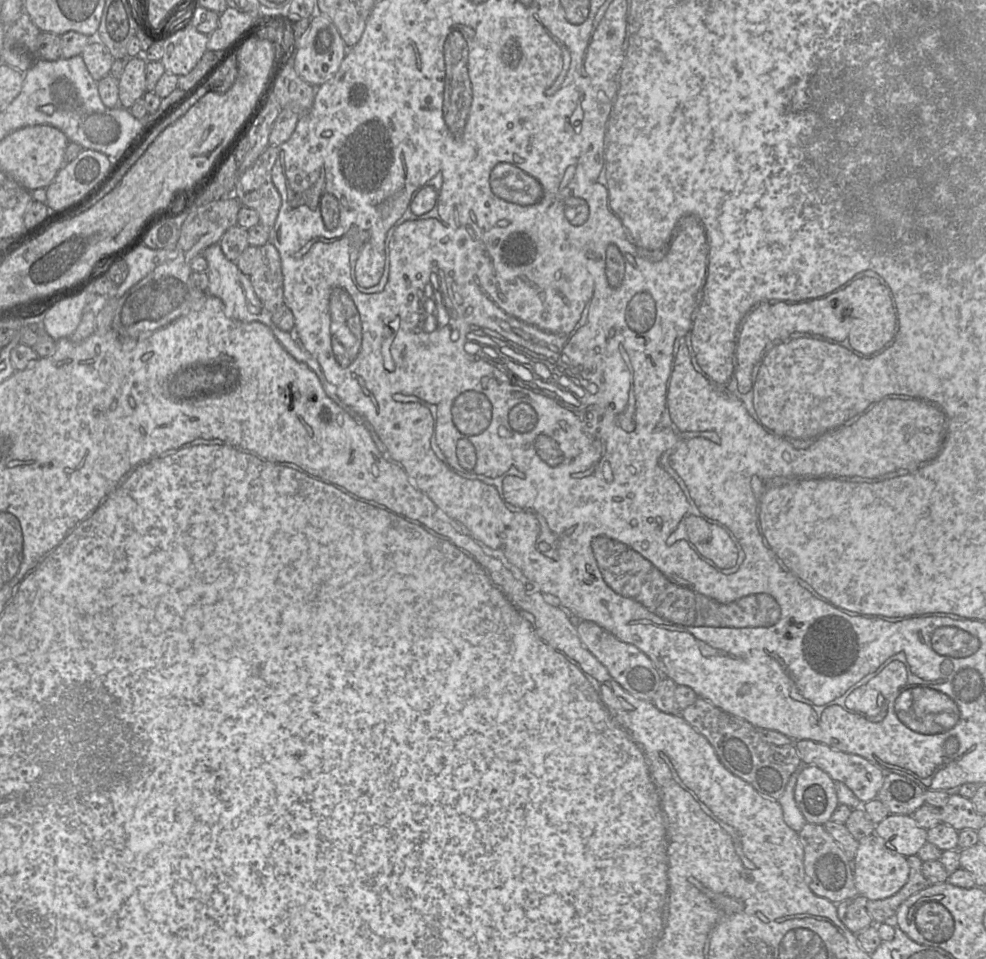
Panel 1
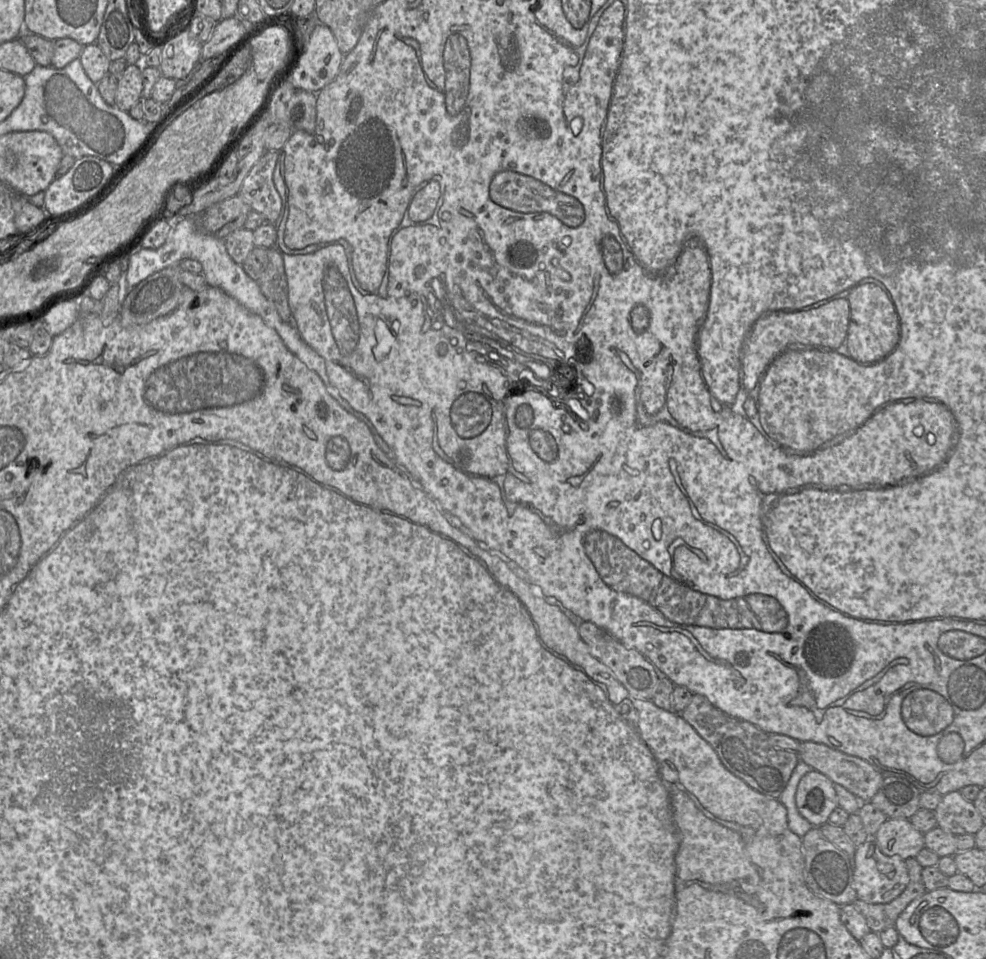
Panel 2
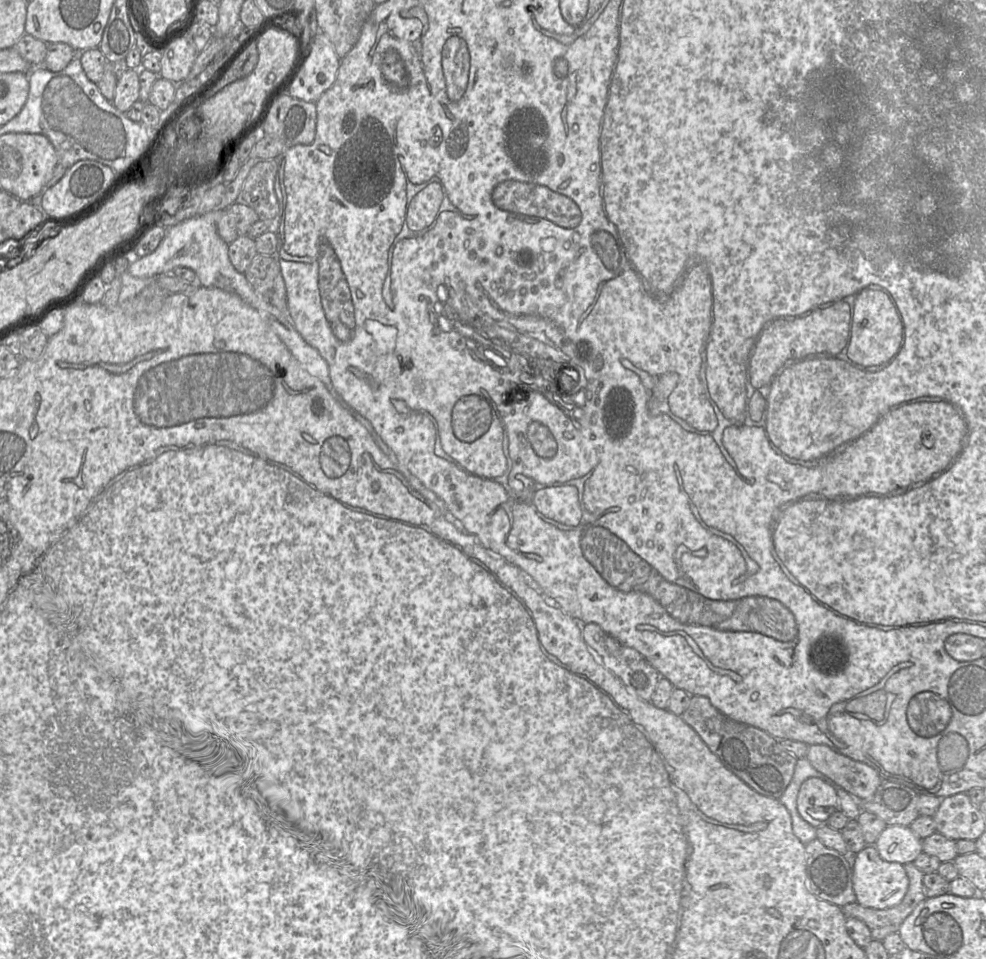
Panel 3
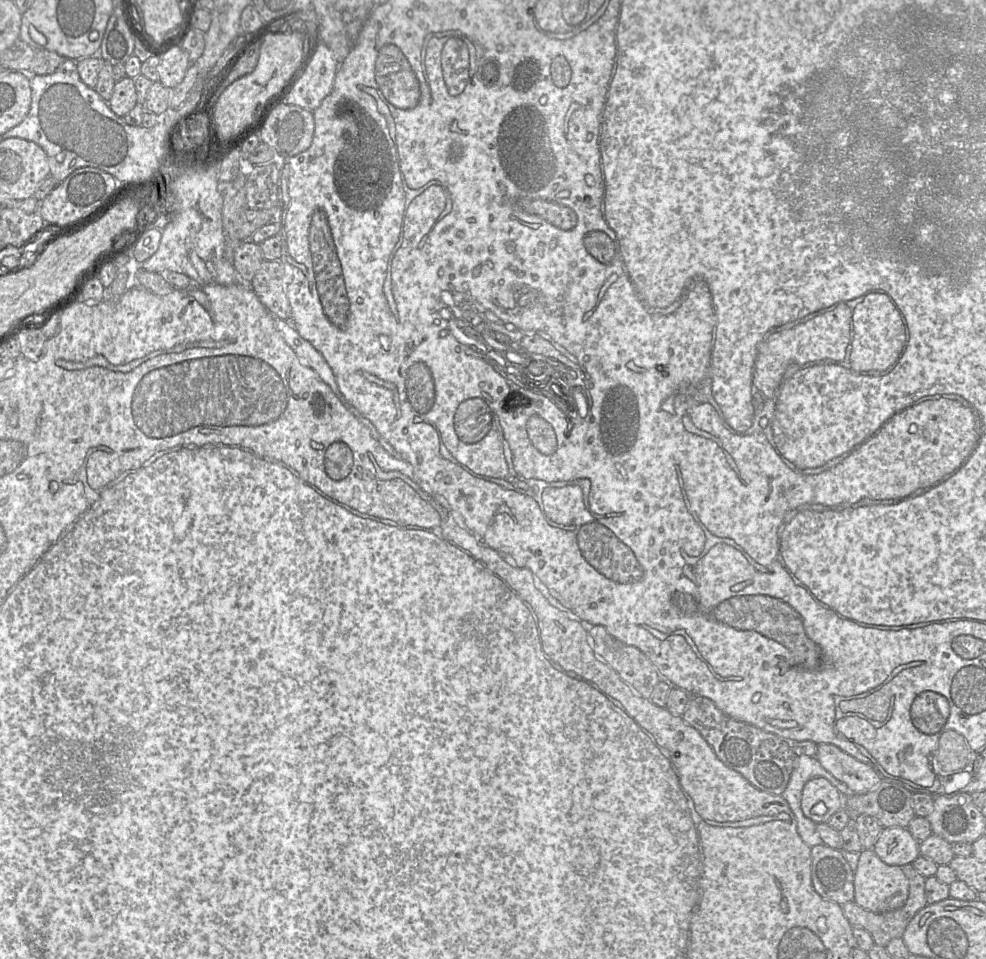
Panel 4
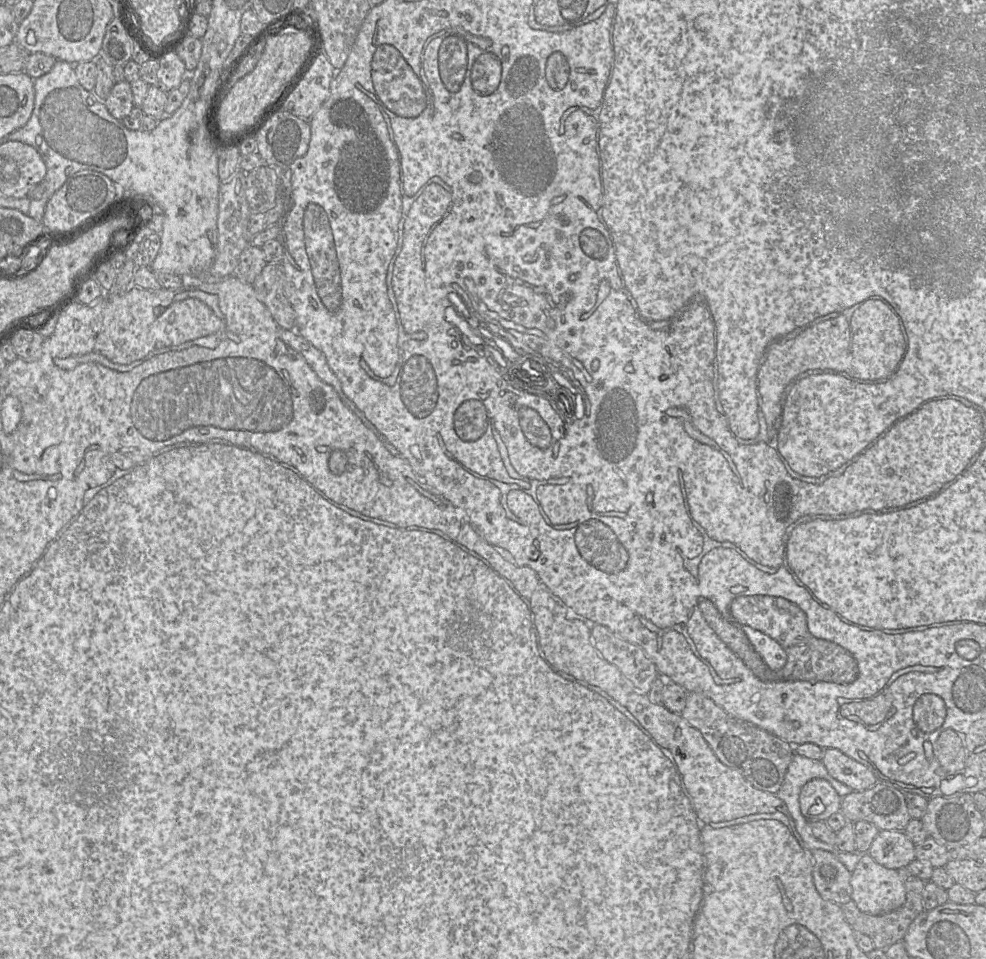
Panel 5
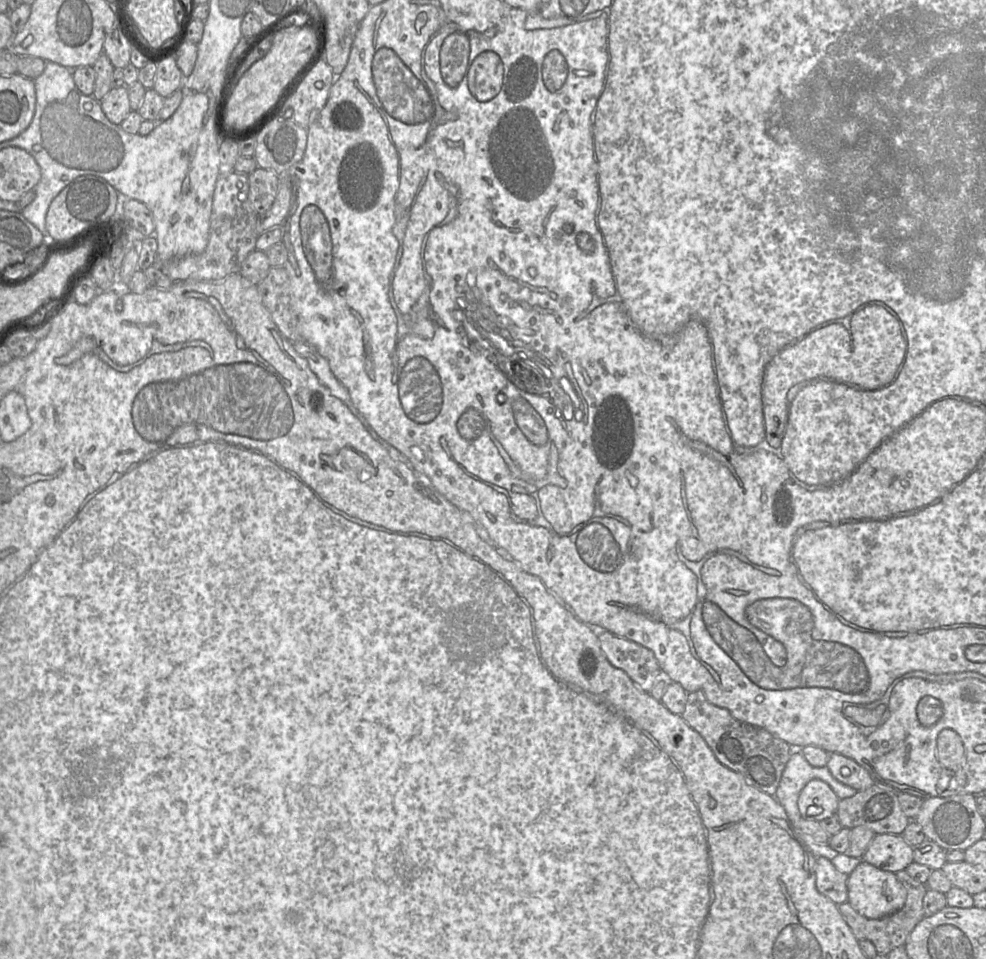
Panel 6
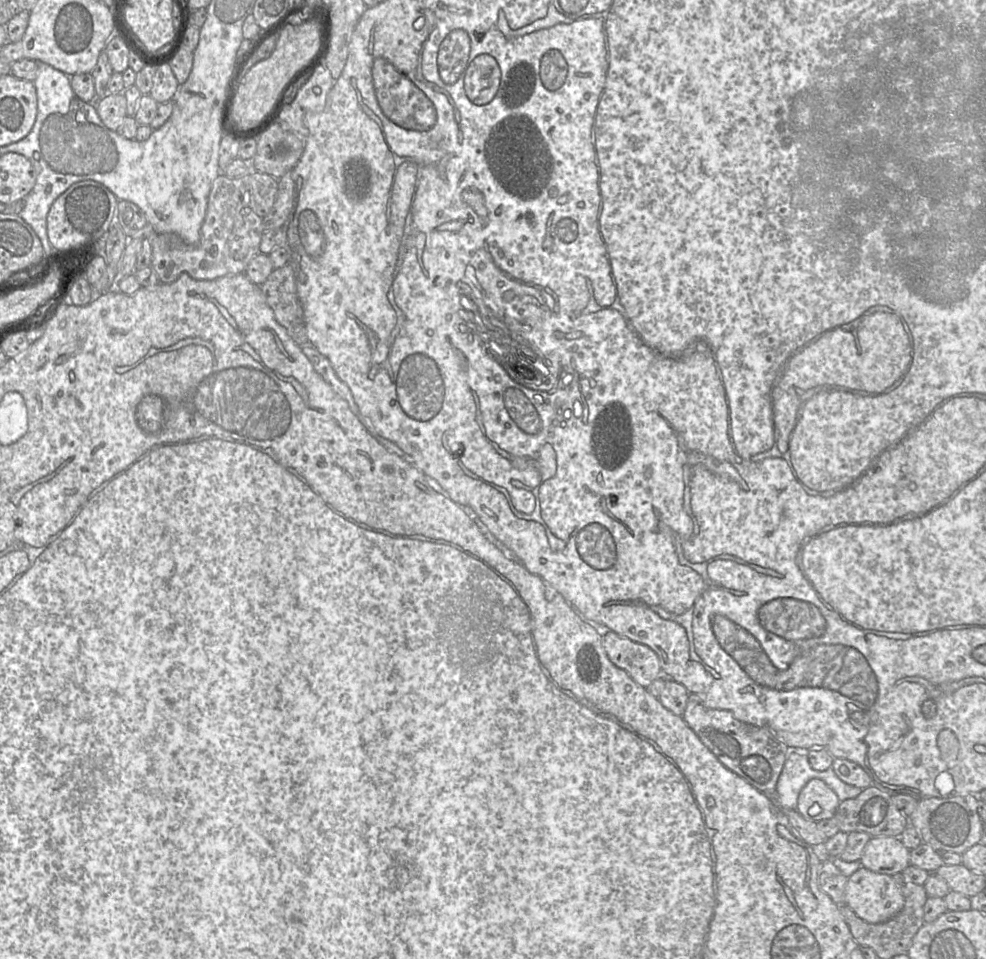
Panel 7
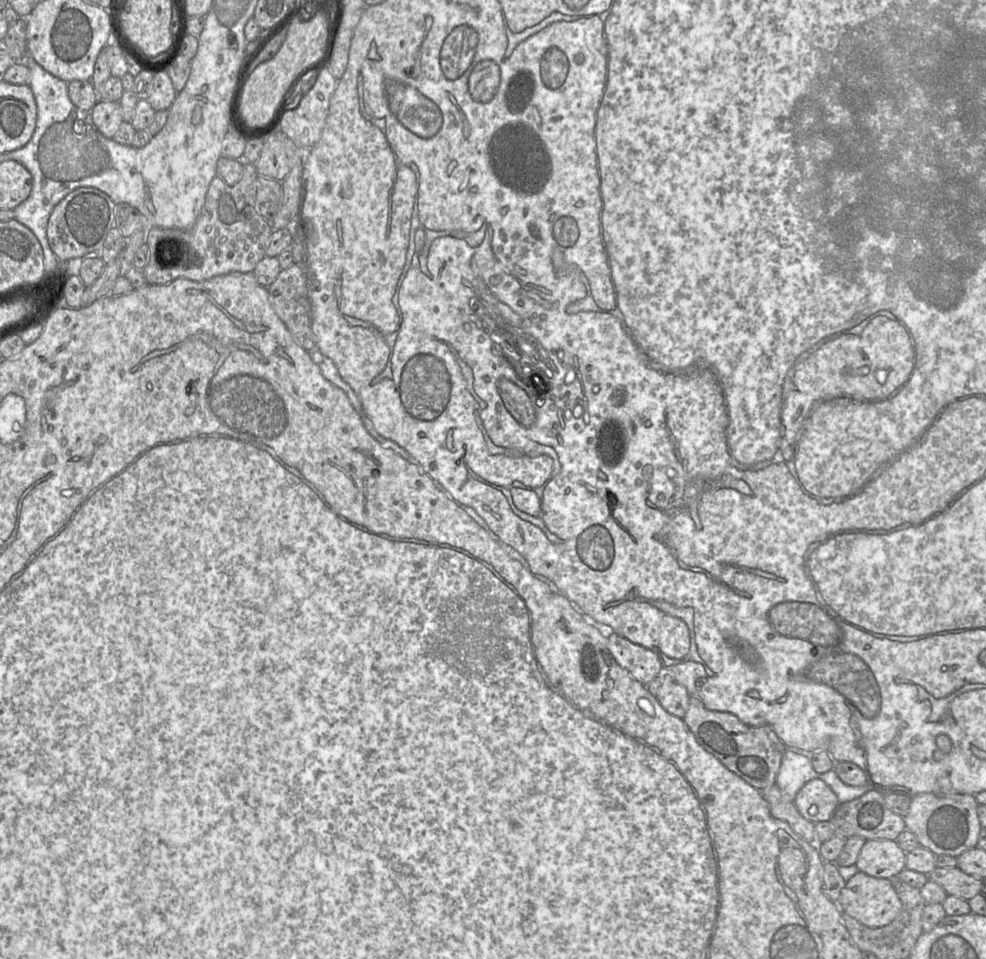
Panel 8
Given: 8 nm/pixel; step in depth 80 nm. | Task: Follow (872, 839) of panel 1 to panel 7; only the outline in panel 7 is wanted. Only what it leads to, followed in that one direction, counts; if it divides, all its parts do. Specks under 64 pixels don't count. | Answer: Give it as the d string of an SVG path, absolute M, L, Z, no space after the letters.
M860 867L848 877L844 904L868 923L891 919L904 907L904 896L892 876Z

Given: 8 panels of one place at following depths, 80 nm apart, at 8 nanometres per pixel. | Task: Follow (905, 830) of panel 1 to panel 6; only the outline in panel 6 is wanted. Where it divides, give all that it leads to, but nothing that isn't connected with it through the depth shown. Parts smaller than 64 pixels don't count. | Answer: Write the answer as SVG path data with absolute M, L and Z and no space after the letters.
M876 834L861 859L879 869L896 873L914 861L913 847L902 835Z

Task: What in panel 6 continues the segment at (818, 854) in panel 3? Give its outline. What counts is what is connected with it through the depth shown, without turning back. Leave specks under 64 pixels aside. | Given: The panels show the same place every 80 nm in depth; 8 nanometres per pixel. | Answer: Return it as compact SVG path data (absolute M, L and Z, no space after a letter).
M826 857L816 858L816 888L836 905L848 902L847 879L848 875L839 871L831 860Z

